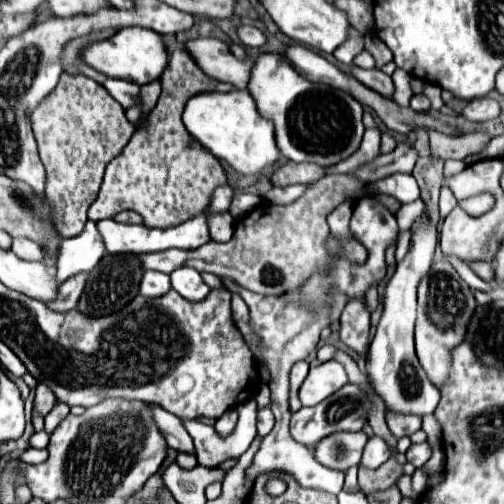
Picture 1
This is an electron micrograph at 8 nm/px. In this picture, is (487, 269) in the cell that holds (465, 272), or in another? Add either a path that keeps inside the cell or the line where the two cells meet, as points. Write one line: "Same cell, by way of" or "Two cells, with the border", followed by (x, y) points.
Two cells, with the border (469, 265), (471, 267), (471, 270), (473, 270), (473, 272), (475, 272), (482, 280), (492, 283)

